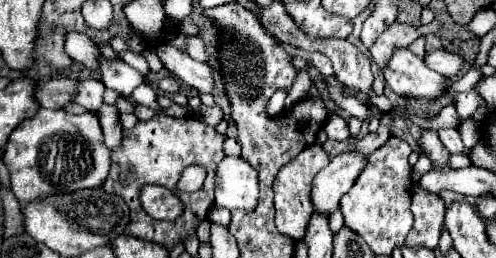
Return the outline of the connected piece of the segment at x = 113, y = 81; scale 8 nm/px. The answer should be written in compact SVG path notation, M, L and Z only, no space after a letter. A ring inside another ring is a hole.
M101 60L101 76L103 76L103 84L111 90L130 97L133 90L140 84L145 82L145 78L131 68L129 64L125 64L123 60Z

